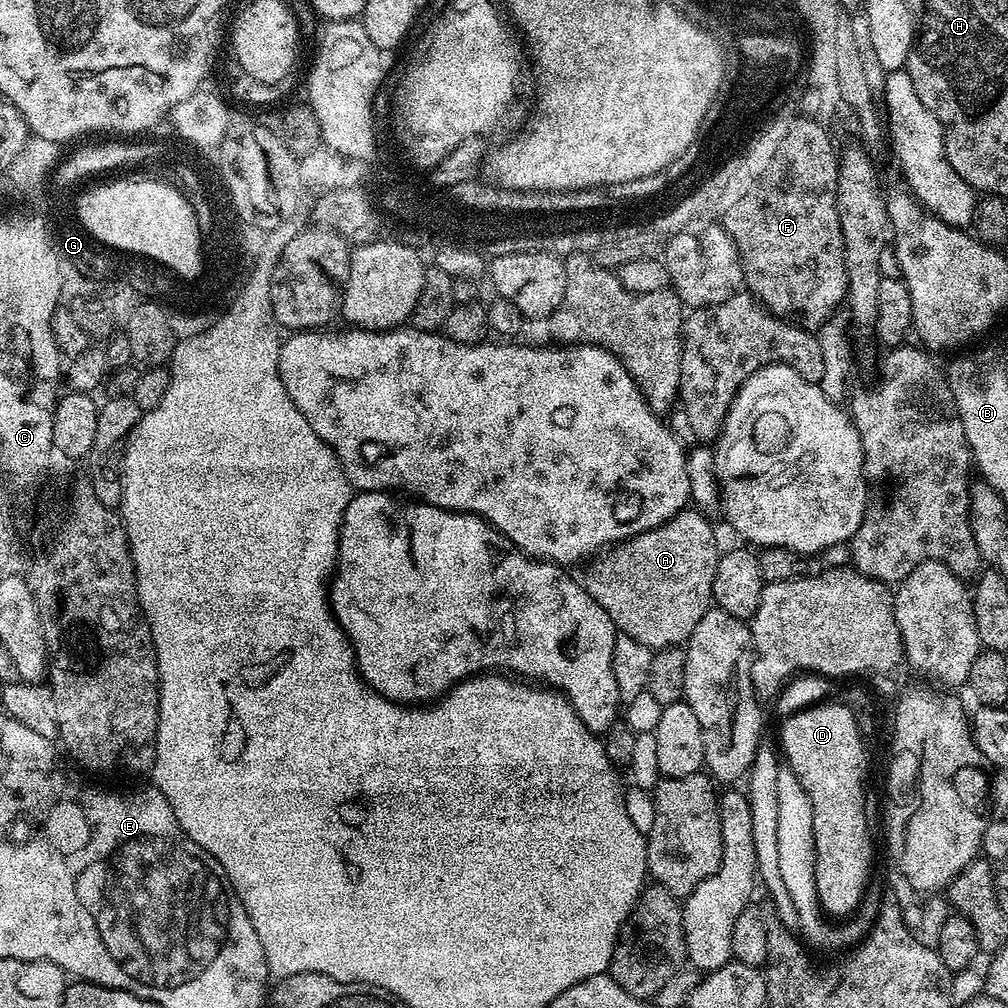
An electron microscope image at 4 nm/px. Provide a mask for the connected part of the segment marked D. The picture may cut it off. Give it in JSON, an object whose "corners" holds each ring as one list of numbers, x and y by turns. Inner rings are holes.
{"corners":[[835,702,815,703,811,707,801,707,799,711,785,718,780,728,778,748,787,767,794,770,806,794,810,794,810,802,814,806,816,899,827,915,829,912,832,916,847,918,856,911,864,897,870,883,868,875,872,872,872,832,868,829,868,808,864,805,866,773,860,768,860,740,856,740,852,716,848,716,848,712]]}

